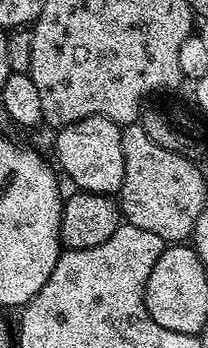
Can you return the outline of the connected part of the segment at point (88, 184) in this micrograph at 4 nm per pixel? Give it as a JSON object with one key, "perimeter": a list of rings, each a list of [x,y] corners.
{"perimeter":[[[84,117],[72,125],[63,126],[56,137],[55,164],[59,172],[65,178],[68,176],[77,190],[85,193],[119,194],[126,171],[120,131],[121,126],[105,117]]]}

